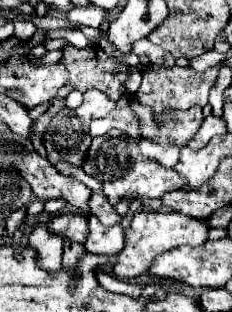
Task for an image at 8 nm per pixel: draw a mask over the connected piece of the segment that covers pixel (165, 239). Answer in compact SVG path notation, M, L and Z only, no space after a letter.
M137 211L131 227L125 235L125 247L121 253L115 255L113 271L119 279L137 279L149 275L149 267L159 253L177 249L181 245L199 247L207 241L207 223L181 215L181 213L157 213L157 211Z

